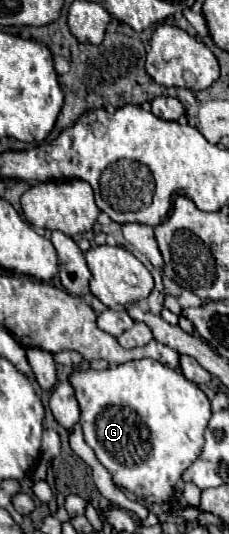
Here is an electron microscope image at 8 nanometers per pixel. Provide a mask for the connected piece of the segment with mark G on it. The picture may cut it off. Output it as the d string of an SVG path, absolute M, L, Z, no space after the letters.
M152 358L130 360L100 372L90 368L80 370L70 376L70 384L74 386L80 404L84 440L112 474L116 486L122 486L156 504L168 502L178 488L182 472L198 458L198 452L202 450L204 428L210 420L210 400L206 394L196 384L188 382L182 372L176 372Z

